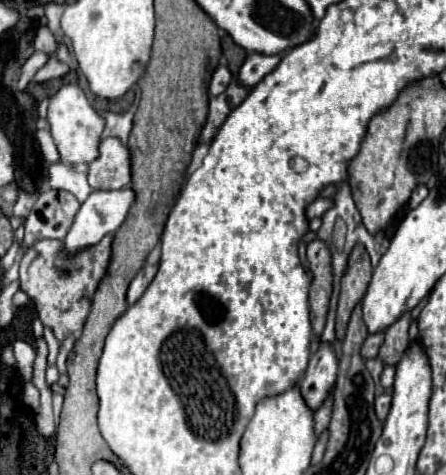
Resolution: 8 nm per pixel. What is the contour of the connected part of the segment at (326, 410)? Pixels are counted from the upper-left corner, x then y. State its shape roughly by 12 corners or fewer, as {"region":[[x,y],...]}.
{"region":[[330,397],[316,409],[316,435],[330,423]]}

